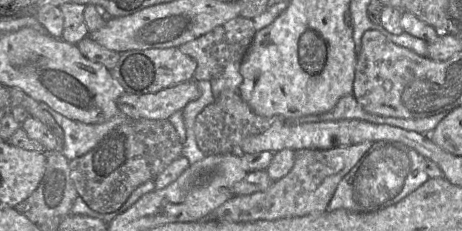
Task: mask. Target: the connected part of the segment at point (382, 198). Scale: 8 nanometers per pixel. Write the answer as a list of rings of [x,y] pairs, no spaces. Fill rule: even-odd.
[[[400,142],[372,143],[366,154],[339,182],[326,211],[345,209],[354,213],[372,213],[399,202],[428,181],[425,160]]]

